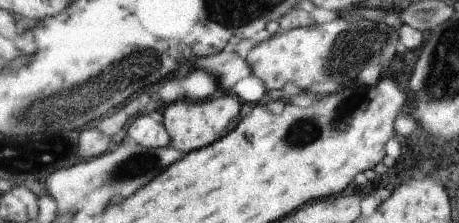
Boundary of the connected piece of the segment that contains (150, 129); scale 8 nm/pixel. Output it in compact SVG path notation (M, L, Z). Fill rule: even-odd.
M149 114L136 116L128 126L128 138L143 147L162 148L170 144L170 135L161 122Z

